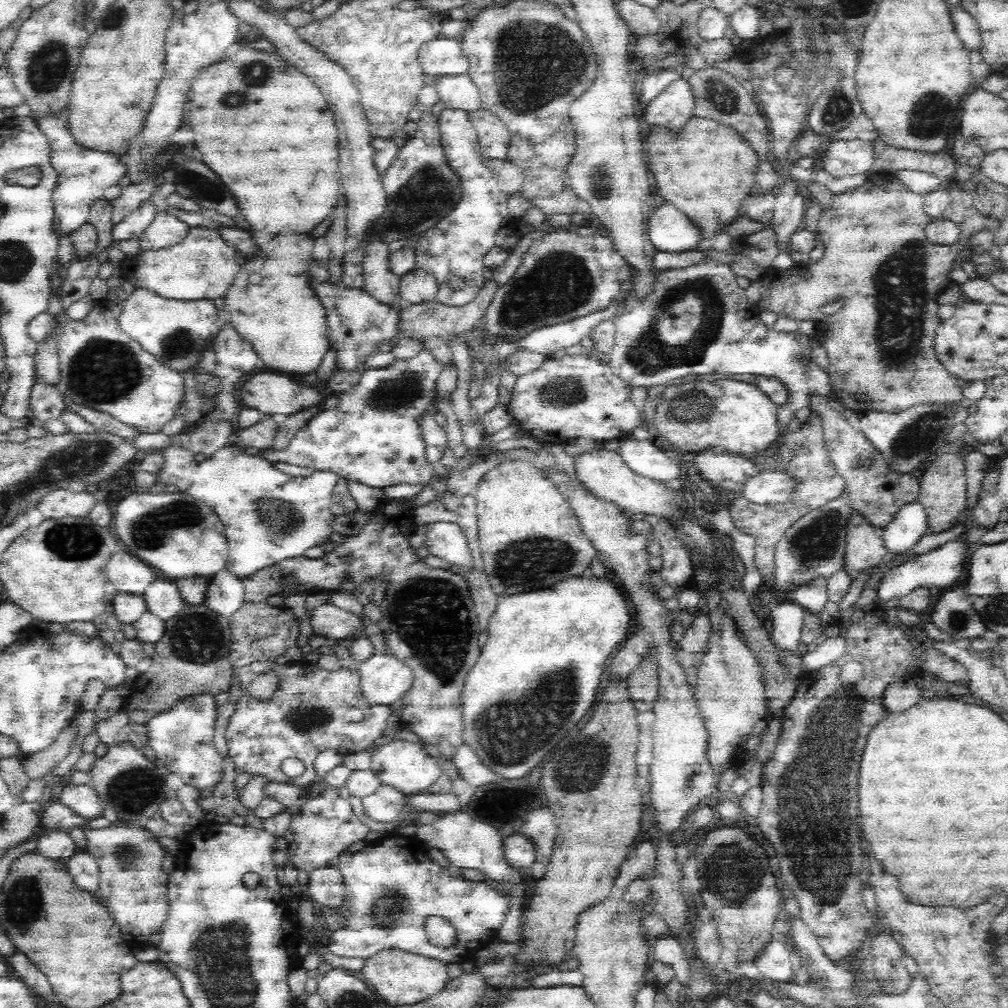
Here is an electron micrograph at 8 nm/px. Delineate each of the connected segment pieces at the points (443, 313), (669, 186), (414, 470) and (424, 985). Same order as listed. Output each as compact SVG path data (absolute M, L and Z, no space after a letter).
M486 280L481 292L469 303L462 307L442 305L435 300L418 305L405 305L400 312L400 323L394 341L404 337L426 341L430 338L442 338L444 341L450 338L466 338L475 330L475 324L484 316L486 309L492 303L499 288L494 280Z
M692 116L686 127L680 132L662 127L647 127L648 138L644 142L644 152L648 158L647 167L656 180L655 196L663 202L670 203L688 217L692 224L700 228L701 240L712 240L718 234L724 234L722 228L732 224L738 218L740 206L750 196L750 187L754 184L757 167L756 153L737 132L718 124L715 120Z
M424 348L418 356L408 360L395 359L386 367L363 368L356 387L335 396L338 404L334 408L320 411L307 421L282 449L280 460L316 471L332 471L339 477L380 489L400 483L428 485L434 470L425 455L425 442L416 418L426 411L432 413L437 395L435 384L442 366L434 354Z
M388 949L367 958L361 973L364 975L364 983L376 994L380 994L384 1002L388 1002L386 1005L411 1005L438 994L448 984L446 965L438 960L411 952Z

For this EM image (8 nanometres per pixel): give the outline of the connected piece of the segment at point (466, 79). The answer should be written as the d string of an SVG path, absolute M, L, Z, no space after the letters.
M467 74L435 79L434 88L437 90L439 101L445 104L446 108L468 113L481 108L479 90Z

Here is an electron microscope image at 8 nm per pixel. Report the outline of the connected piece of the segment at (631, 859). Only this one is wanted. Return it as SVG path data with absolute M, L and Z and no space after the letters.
M646 842L632 848L630 855L620 866L620 876L616 878L616 884L612 889L613 896L621 897L621 894L636 878L642 878L648 870L653 869L656 853L653 843Z

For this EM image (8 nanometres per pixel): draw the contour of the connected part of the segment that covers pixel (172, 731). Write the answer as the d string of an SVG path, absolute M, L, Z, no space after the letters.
M210 695L187 696L172 708L156 713L145 724L148 746L155 751L168 773L198 790L214 789L226 773L223 757L213 744L218 706L215 701L215 697Z

